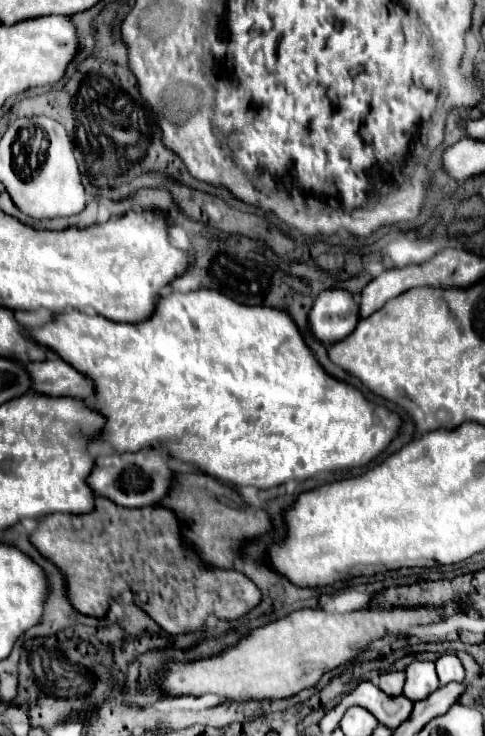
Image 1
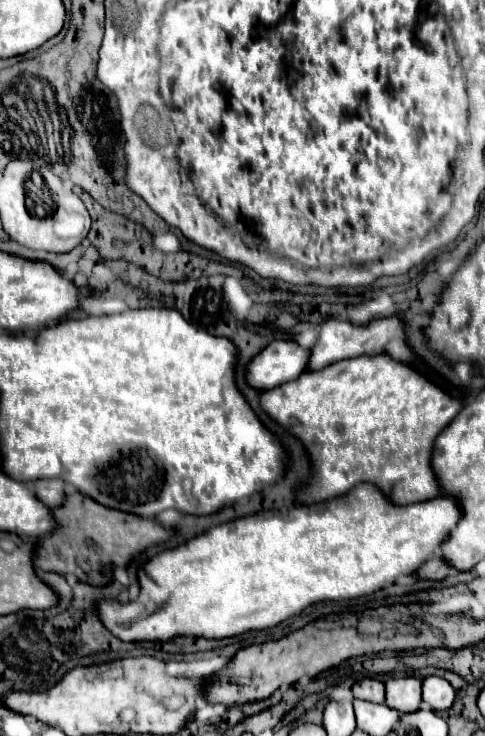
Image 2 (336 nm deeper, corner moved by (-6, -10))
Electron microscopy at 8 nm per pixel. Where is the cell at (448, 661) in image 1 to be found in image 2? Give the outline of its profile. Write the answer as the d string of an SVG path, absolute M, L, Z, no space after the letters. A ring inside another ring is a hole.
M428 676L422 682L422 700L432 708L432 710L448 710L456 698L454 688L450 682L438 676Z

